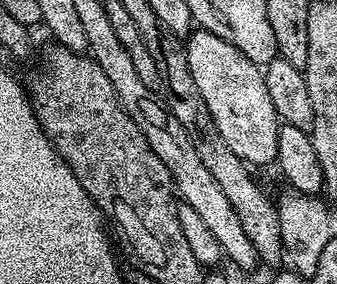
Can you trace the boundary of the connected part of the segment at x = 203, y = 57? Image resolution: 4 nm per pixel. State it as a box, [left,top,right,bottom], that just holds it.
[186,30,282,166]

